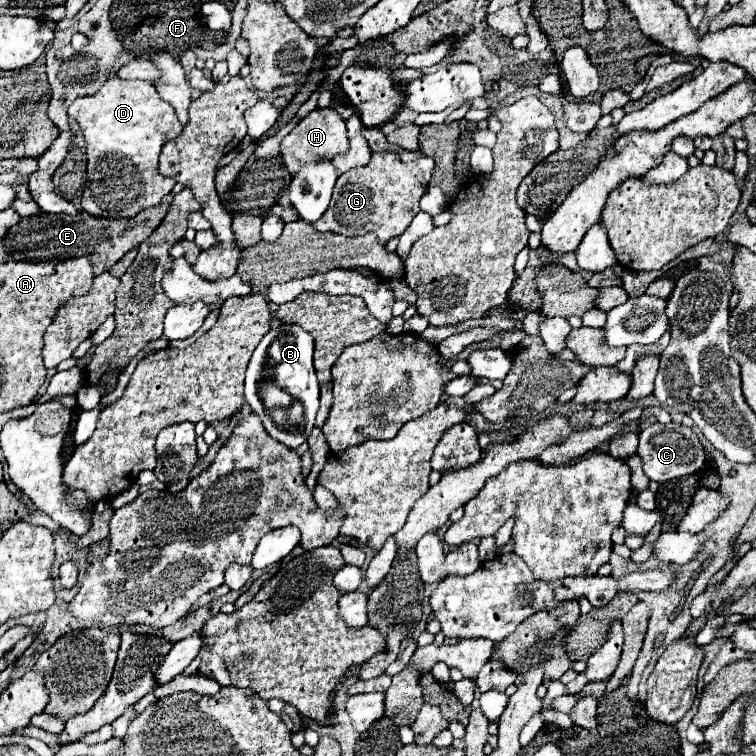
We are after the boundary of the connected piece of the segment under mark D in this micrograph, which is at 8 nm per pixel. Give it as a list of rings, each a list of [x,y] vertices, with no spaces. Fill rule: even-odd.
[[[110,78],[96,94],[76,98],[70,108],[68,116],[74,118],[84,134],[86,140],[86,154],[88,154],[88,170],[86,170],[86,186],[82,192],[82,210],[92,216],[114,216],[114,218],[130,218],[136,216],[140,210],[158,204],[176,184],[172,178],[164,178],[158,174],[158,156],[166,138],[176,138],[182,130],[174,108],[164,102],[148,80],[122,80]]]

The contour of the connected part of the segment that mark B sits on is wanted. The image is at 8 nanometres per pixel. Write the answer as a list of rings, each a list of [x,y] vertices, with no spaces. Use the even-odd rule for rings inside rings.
[[[280,324],[280,326],[272,328],[260,340],[260,344],[256,346],[256,350],[252,354],[248,370],[246,370],[246,384],[244,384],[244,398],[246,398],[246,402],[250,404],[252,412],[260,416],[266,432],[274,440],[278,440],[280,444],[284,444],[288,448],[298,448],[300,444],[304,444],[308,434],[310,434],[310,430],[314,428],[314,418],[316,418],[316,410],[318,410],[320,390],[318,390],[318,380],[316,380],[316,372],[314,372],[314,364],[312,364],[312,354],[314,354],[314,340],[312,340],[312,336],[306,330],[302,330],[300,326],[294,326],[294,324]],[[262,368],[270,368],[270,374],[274,376],[278,386],[284,388],[294,400],[298,400],[304,406],[304,424],[300,428],[296,428],[294,432],[280,428],[268,416],[268,412],[266,412],[266,408],[264,408],[260,396],[258,396],[258,388],[260,388],[262,378],[264,378]]]

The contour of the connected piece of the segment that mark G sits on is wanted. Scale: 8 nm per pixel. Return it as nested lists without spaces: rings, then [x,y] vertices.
[[[374,152],[366,166],[352,168],[352,172],[344,172],[338,178],[328,210],[320,220],[316,220],[316,224],[312,224],[312,228],[344,236],[364,236],[368,232],[376,232],[380,244],[386,244],[390,238],[400,236],[420,212],[418,202],[428,188],[432,168],[434,160],[428,156],[420,156],[418,160],[406,164],[396,152]]]

